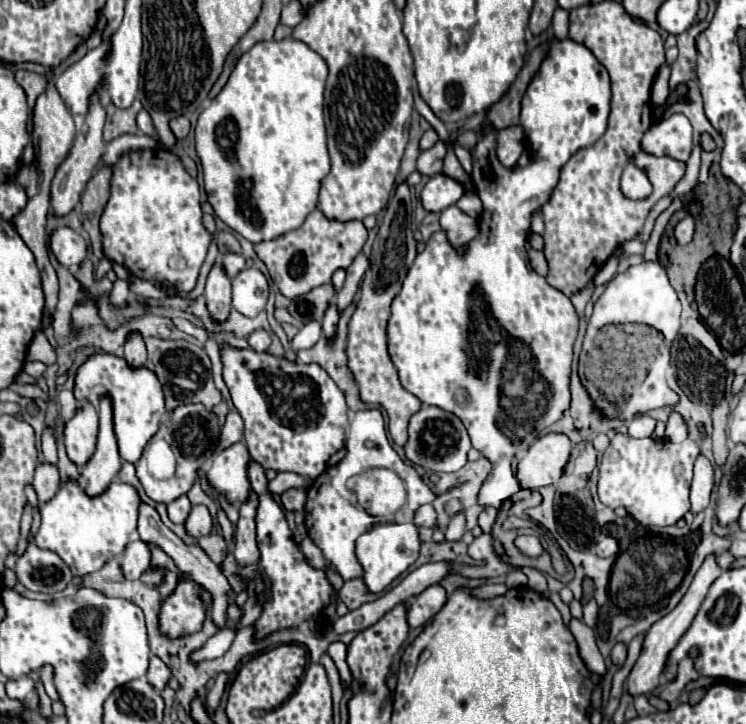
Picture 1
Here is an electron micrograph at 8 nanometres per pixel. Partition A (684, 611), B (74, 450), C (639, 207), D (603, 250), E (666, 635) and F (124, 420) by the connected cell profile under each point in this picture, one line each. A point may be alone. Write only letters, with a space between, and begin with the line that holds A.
A E
B
C D
F

